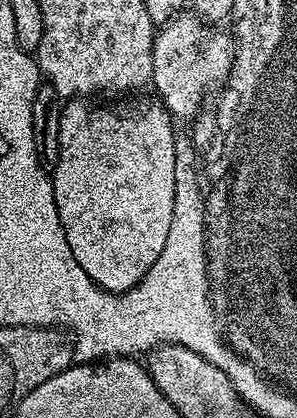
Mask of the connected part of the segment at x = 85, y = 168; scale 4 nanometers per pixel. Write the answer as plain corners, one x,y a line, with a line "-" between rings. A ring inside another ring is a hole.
79,97
71,99
65,104
66,107
57,116
58,123
58,147
59,161
52,172
54,180
54,200
56,209
60,213
60,225
64,225
64,237
68,237
68,245
72,249
72,257
80,261
80,269
92,277
96,285
100,285
106,291
115,293
127,291
136,286
156,265
156,257
164,253
164,241
168,241
168,228
172,226
172,205
174,204
174,194
176,193
176,149
174,148
174,137
176,134
175,120
172,118
166,106
157,98
134,99
131,103
122,103
113,111
110,107
89,107
85,98

